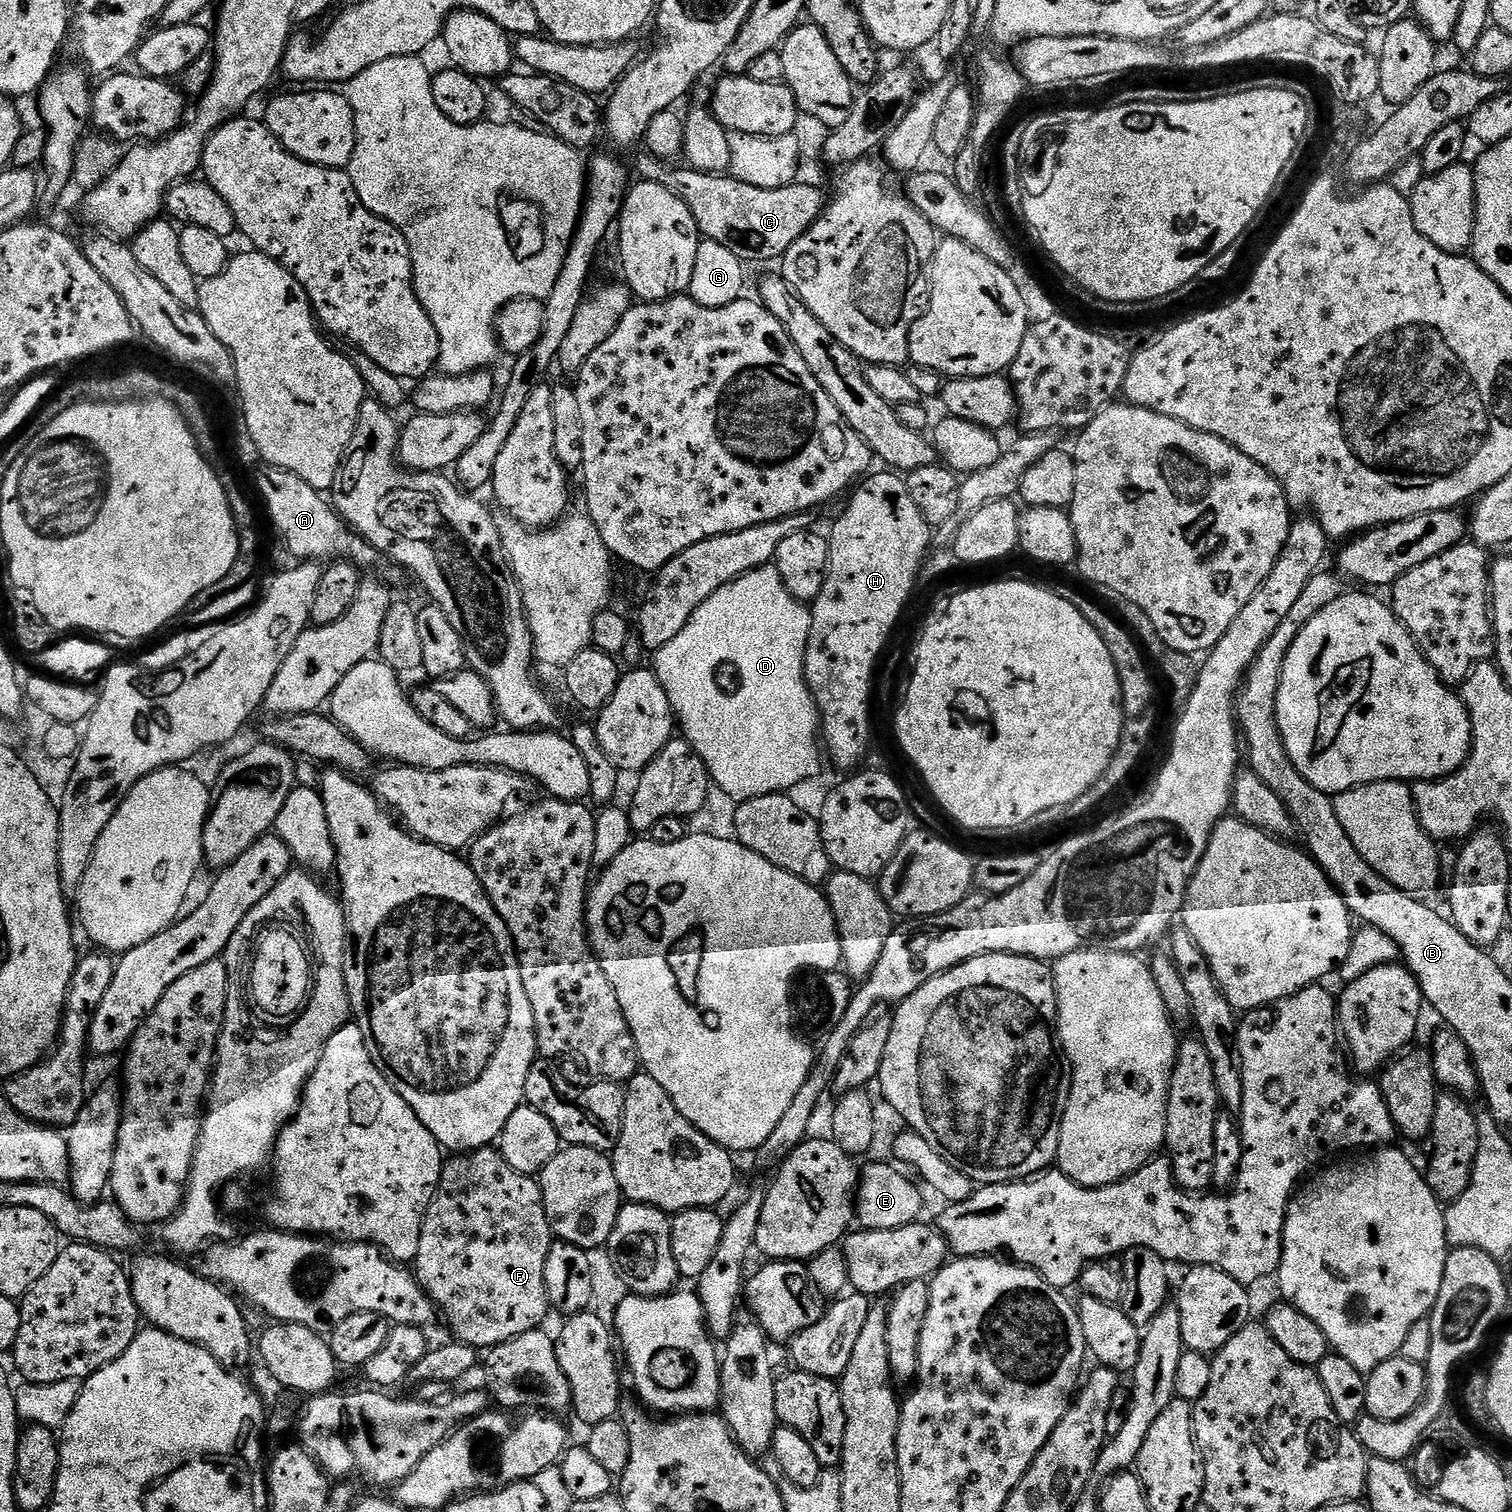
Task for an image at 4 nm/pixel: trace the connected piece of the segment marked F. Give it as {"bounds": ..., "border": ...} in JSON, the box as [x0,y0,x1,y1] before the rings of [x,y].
{"bounds":[414,1147,554,1350],"border":[[[495,1147],[476,1148],[472,1152],[461,1152],[445,1159],[444,1169],[440,1175],[440,1184],[436,1188],[436,1196],[424,1215],[422,1234],[418,1242],[418,1254],[414,1261],[414,1275],[416,1281],[423,1286],[426,1293],[436,1305],[437,1309],[448,1319],[452,1332],[457,1341],[462,1344],[469,1344],[477,1350],[491,1350],[499,1344],[510,1342],[527,1332],[535,1332],[541,1327],[540,1324],[550,1313],[548,1295],[546,1294],[546,1254],[550,1254],[550,1246],[554,1242],[552,1227],[546,1218],[544,1199],[539,1183],[533,1177],[524,1176],[518,1170],[506,1162],[506,1158]]]}

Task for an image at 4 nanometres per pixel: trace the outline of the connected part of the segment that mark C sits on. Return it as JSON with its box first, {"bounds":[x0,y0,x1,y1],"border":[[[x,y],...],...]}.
{"bounds":[636,155,826,262],"border":[[[643,155],[636,160],[637,177],[640,180],[658,182],[662,186],[666,186],[666,190],[678,194],[678,198],[682,198],[682,202],[686,202],[686,206],[690,206],[690,214],[694,214],[701,237],[726,246],[726,250],[731,250],[739,260],[745,262],[751,262],[751,260],[779,261],[786,254],[786,250],[790,250],[790,246],[794,246],[794,242],[798,242],[798,238],[802,238],[802,234],[806,234],[806,230],[810,230],[810,226],[814,226],[814,222],[824,213],[826,207],[826,196],[823,196],[812,184],[797,182],[781,188],[759,188],[737,180],[731,174],[699,172],[691,166],[672,168],[676,166],[669,166],[665,161],[659,160],[657,156]]]}

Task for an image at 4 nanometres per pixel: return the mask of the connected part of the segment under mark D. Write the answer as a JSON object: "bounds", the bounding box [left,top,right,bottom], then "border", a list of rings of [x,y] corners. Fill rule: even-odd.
{"bounds":[654,566,822,802],"border":[[[774,566],[759,568],[753,572],[745,572],[734,582],[719,588],[686,622],[686,626],[666,646],[655,649],[656,665],[654,671],[662,690],[666,690],[666,698],[672,707],[672,715],[675,723],[682,731],[683,739],[690,746],[694,746],[696,753],[702,758],[702,762],[708,771],[709,781],[715,787],[721,788],[730,798],[737,802],[761,798],[762,795],[774,795],[776,793],[789,793],[791,788],[798,783],[806,782],[808,778],[814,778],[822,772],[820,766],[820,752],[822,756],[822,727],[820,725],[820,711],[816,708],[816,699],[812,697],[812,691],[804,677],[804,659],[806,658],[806,646],[810,638],[810,626],[812,625],[812,609],[805,601],[796,600],[786,590],[778,570]]]}

